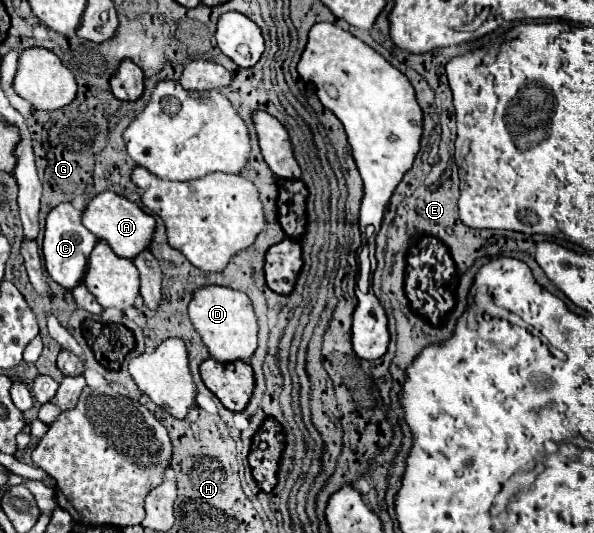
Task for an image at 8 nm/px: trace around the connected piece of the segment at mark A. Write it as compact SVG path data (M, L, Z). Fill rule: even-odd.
M100 192L96 194L82 212L82 224L98 238L110 244L110 248L122 258L134 258L138 252L146 250L152 240L154 232L154 218L146 214L138 204L130 202L128 198L114 194L114 192Z

